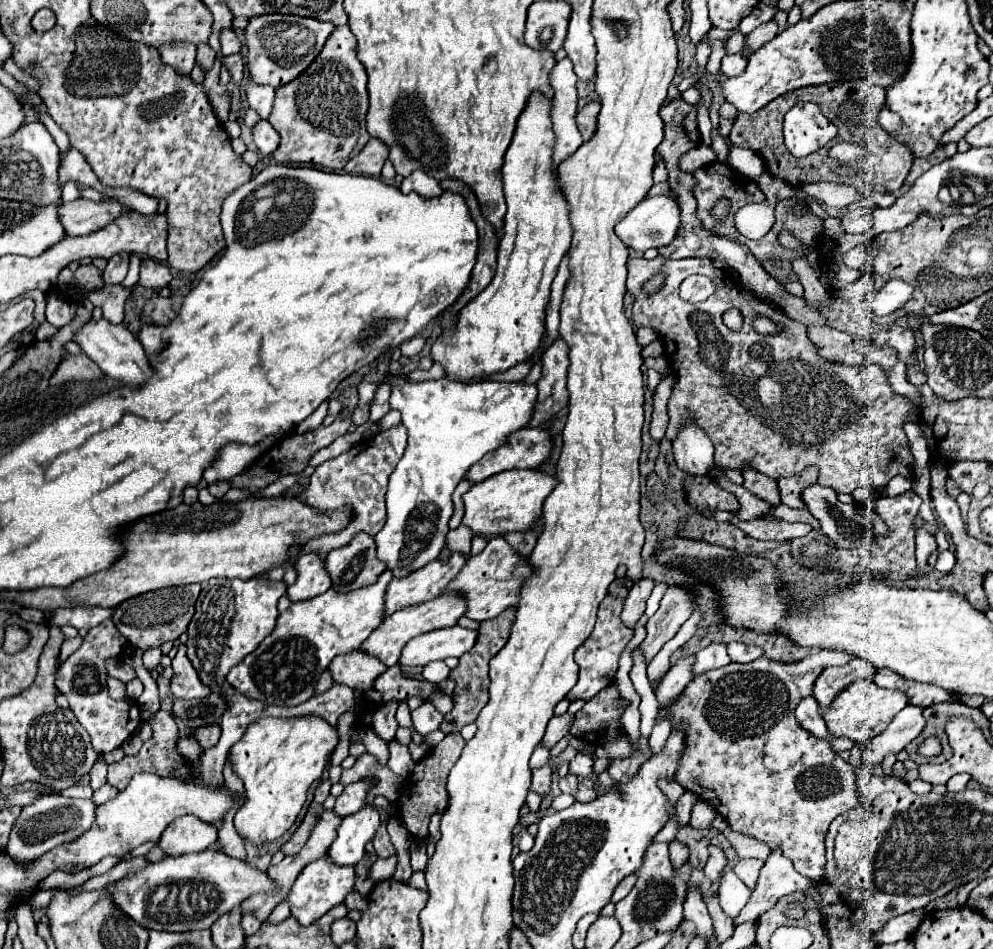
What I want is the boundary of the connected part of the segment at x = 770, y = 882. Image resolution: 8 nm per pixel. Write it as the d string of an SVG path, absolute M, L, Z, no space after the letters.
M774 849L760 871L750 901L734 919L734 923L740 925L744 921L758 919L762 913L772 909L780 897L790 893L808 893L808 891L816 891L818 895L818 885L806 879L804 875L800 875L798 871L794 871L790 859L786 859L780 849Z

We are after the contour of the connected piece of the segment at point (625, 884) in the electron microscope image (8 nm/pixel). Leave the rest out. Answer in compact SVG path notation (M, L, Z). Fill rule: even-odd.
M633 873L627 877L625 877L616 887L611 902L617 903L621 899L623 899L628 893L632 890L635 883L637 881L636 875Z

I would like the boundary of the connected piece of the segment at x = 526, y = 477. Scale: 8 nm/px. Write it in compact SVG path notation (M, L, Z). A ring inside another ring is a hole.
M514 469L502 471L486 481L480 481L462 495L464 501L464 519L462 525L470 527L476 535L502 535L508 531L526 531L534 527L534 519L542 513L542 503L554 489L556 479L542 471L534 469Z

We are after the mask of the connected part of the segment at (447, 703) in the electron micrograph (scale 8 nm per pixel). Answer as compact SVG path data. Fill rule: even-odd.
M442 691L434 693L428 699L443 715L450 712L453 708L453 701L451 696Z

